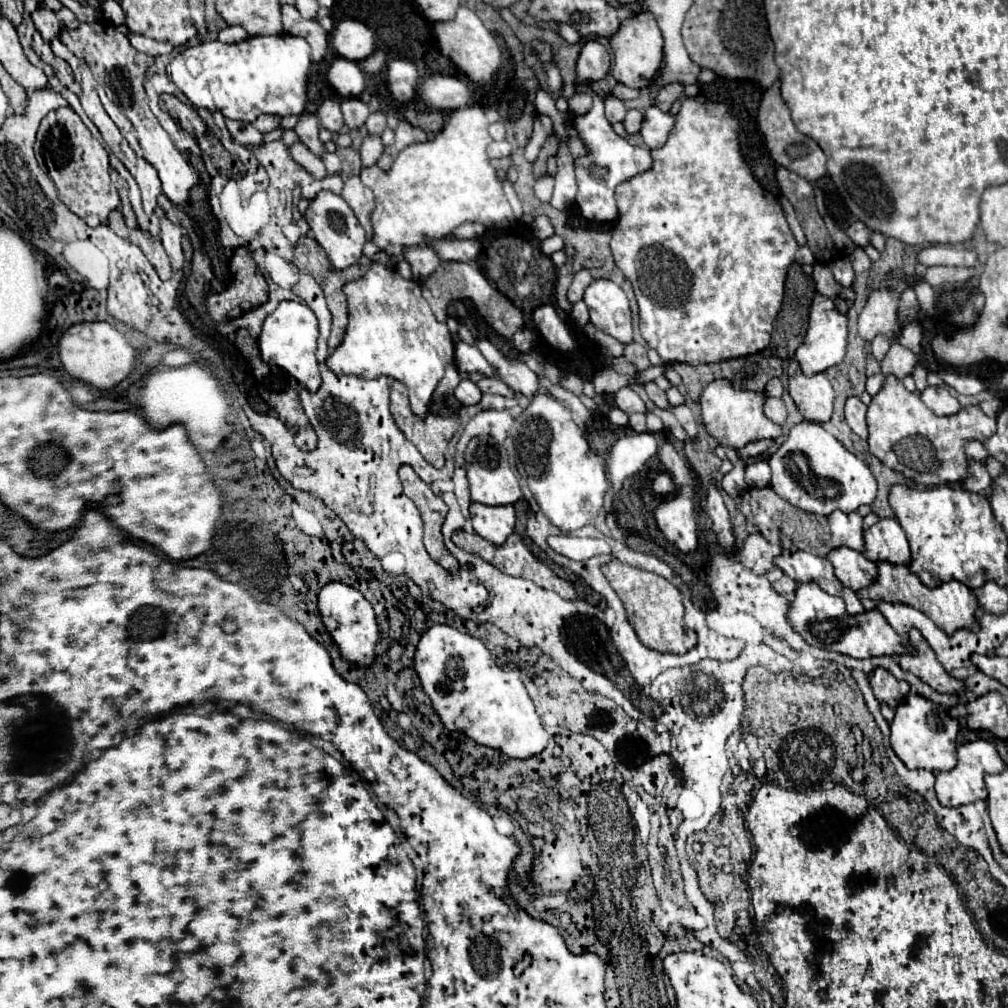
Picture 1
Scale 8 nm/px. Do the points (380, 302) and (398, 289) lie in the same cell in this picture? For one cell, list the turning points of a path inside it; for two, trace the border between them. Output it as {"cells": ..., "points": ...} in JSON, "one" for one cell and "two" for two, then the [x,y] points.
{"cells":"one","points":[[389,295]]}

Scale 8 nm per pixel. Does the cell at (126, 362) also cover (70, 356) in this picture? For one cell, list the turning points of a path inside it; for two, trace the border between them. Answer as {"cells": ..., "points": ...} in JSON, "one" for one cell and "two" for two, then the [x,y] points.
{"cells":"one","points":[[98,355]]}

